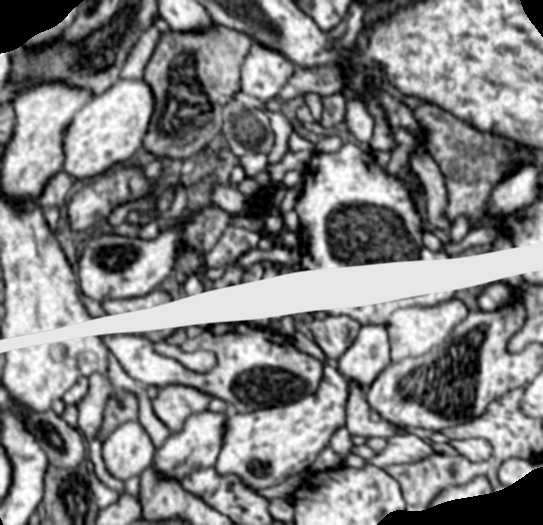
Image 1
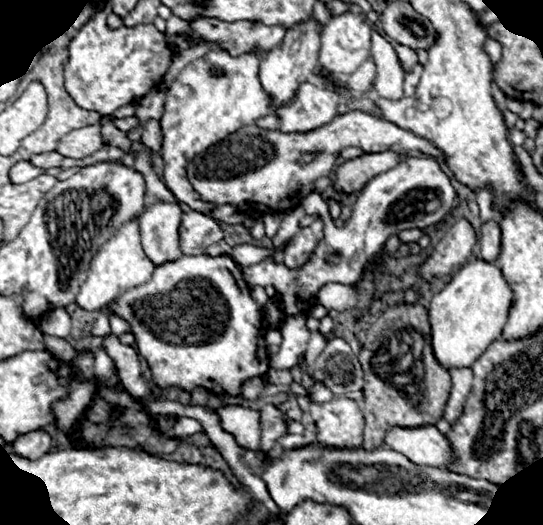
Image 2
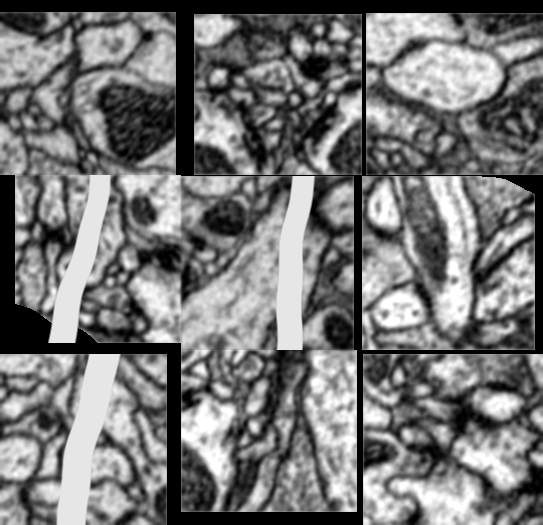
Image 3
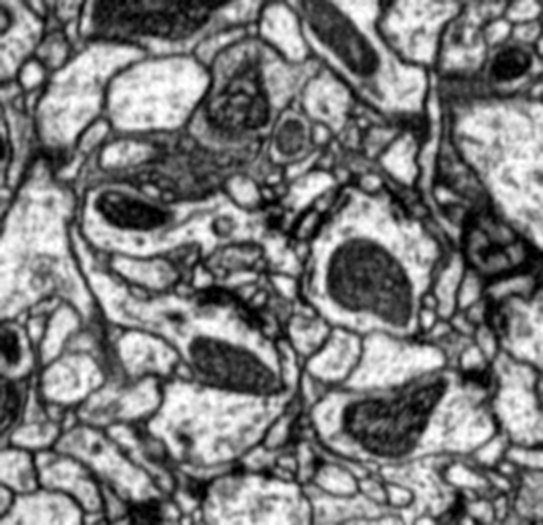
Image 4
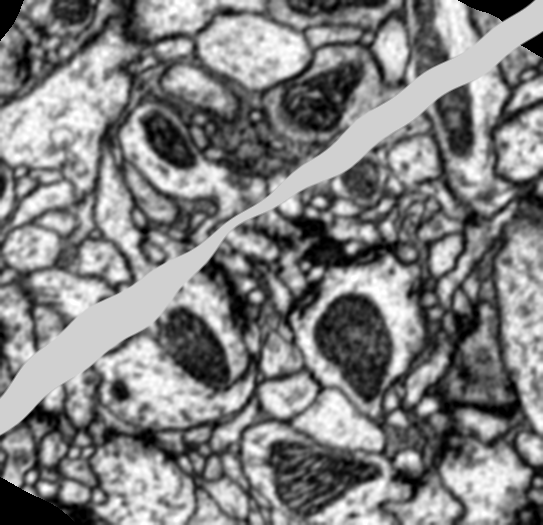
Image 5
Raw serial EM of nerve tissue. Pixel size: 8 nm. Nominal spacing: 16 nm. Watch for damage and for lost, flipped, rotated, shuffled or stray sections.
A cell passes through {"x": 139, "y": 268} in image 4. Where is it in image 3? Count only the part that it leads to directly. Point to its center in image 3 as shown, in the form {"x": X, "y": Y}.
{"x": 151, "y": 397}

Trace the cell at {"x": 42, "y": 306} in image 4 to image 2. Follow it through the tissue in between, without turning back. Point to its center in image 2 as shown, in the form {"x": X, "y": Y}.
{"x": 411, "y": 77}

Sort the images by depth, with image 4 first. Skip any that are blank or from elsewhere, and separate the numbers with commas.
4, 2, 5, 1, 3

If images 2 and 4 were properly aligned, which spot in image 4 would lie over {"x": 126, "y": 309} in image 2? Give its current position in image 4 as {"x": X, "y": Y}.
{"x": 411, "y": 324}

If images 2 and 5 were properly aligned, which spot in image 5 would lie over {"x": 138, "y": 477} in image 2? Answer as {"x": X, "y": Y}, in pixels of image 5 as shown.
{"x": 525, "y": 332}

